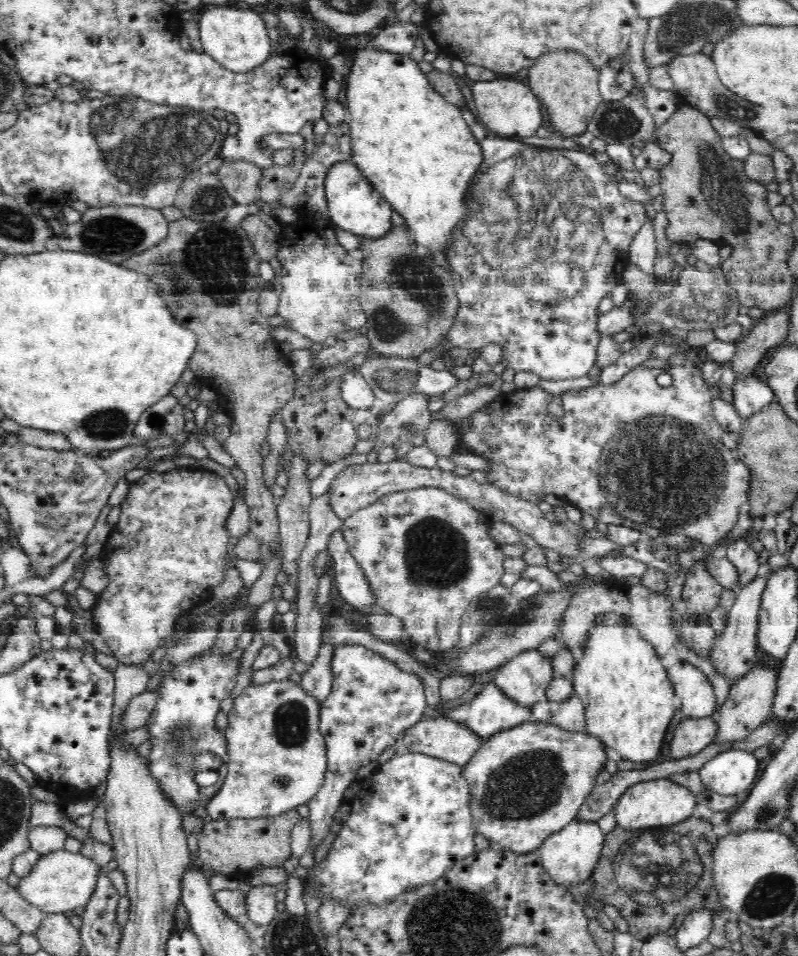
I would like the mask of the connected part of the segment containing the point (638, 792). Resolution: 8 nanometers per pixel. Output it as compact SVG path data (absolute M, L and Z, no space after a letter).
M669 778L638 782L628 787L618 800L614 810L619 828L623 831L630 829L643 829L650 827L662 827L678 824L688 820L694 814L694 808L698 806L699 798L687 788L672 782Z

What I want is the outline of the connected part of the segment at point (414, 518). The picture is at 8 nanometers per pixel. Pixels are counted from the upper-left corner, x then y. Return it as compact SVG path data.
M420 487L391 492L365 505L342 520L341 534L364 571L377 605L400 618L406 636L418 647L444 656L451 654L458 643L462 614L472 599L494 588L505 573L504 554L489 533L493 522L492 517L442 488Z

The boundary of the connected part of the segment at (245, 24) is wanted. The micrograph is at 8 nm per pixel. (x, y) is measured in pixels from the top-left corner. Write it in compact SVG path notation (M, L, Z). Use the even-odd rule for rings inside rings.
M236 6L200 9L199 35L203 52L232 72L252 71L260 68L271 55L267 26L254 10Z

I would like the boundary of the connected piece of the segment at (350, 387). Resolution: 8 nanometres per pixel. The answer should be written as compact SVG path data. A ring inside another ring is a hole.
M358 369L345 371L340 376L340 394L352 408L372 409L375 394Z

